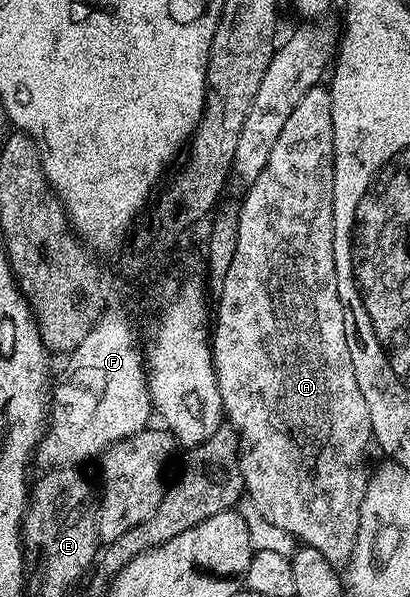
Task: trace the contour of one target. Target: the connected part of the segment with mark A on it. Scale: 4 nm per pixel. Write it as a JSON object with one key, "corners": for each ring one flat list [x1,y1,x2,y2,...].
{"corners":[[324,84,312,86,310,92,306,92,302,96,302,100,298,100,298,104,294,104,294,112,290,112,290,117,287,118,286,124,282,124,282,132,278,132,278,141,274,143,274,152,270,152,270,160,266,160,266,168,250,183,247,187,248,195,242,198,240,202,240,219,238,220,237,234,238,244,234,247,234,261,230,263,230,272,226,272,226,280,222,284,220,291,218,291,220,303,217,304,216,310,214,306,214,322,216,318,216,327,213,325,210,330,210,341,212,344,210,361,214,364,214,372,218,380,216,392,222,396,222,404,224,405,223,417,226,419,227,425,232,426,239,435,238,469,243,482,243,493,246,495,247,501,263,518,270,520,270,524,275,524,276,527,282,528,282,532,292,535,293,538,299,540,305,546,318,548,318,552,322,552,322,556,326,556,326,560,330,560,333,564,344,564,351,558,354,552,356,537,358,536,360,509,362,508,362,500,364,499,364,493,368,487,368,479,370,477,369,467,364,467,364,449,367,448,368,442,370,446,370,443,373,441,373,436,372,425,370,424,370,408,366,406,366,396,362,396,362,388,358,388,358,380,354,376,354,364,350,356,348,337,344,331,344,309,338,296,338,280,336,279,336,269,334,268,334,220,332,219,332,197,334,196,333,156,334,124,332,123,332,92]]}

